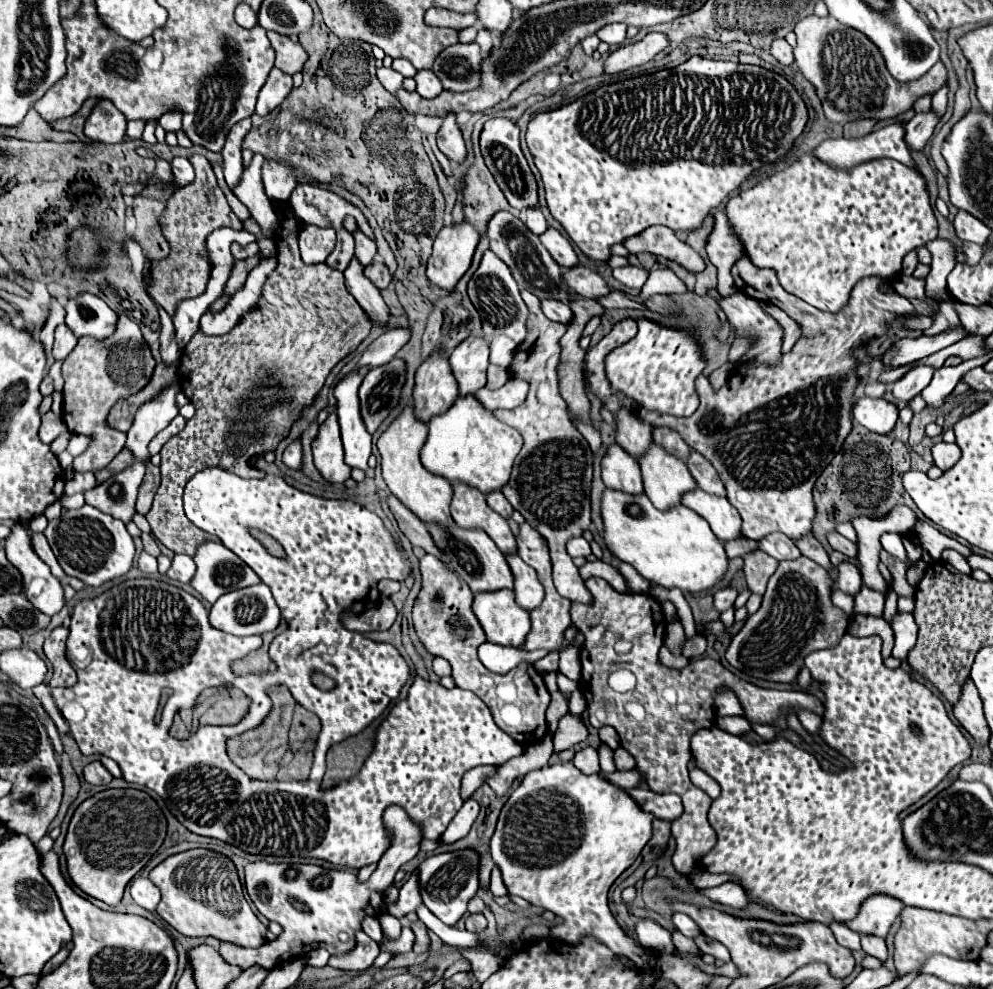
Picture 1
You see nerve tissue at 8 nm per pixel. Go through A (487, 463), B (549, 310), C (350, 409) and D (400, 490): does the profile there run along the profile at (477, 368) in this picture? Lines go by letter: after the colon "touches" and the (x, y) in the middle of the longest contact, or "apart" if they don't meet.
A: touches (467, 394)
B: apart
C: apart
D: apart

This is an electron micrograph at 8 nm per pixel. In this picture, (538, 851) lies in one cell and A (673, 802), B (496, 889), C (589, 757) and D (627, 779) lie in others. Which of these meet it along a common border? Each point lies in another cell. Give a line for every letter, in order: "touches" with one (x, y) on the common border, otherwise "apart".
A: touches (638, 804)
B: touches (502, 877)
C: touches (581, 771)
D: touches (611, 783)

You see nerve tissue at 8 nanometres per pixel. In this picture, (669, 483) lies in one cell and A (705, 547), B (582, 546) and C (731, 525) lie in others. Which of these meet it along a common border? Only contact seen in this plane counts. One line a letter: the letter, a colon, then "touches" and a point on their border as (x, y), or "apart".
A: touches (657, 507)
B: apart
C: touches (687, 492)

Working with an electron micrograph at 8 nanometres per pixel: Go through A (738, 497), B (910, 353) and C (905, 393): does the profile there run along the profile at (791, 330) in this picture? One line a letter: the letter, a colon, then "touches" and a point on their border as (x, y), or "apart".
A: touches (791, 318)
B: apart
C: apart

